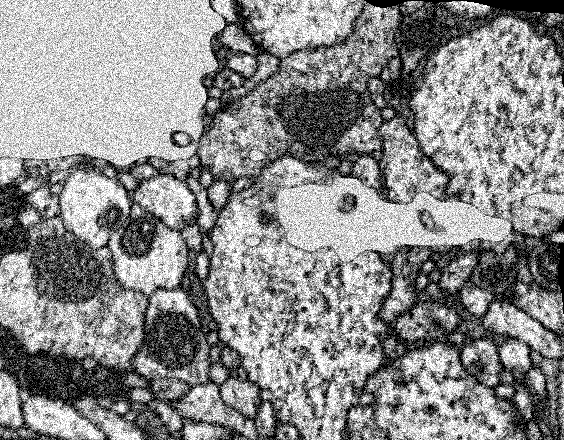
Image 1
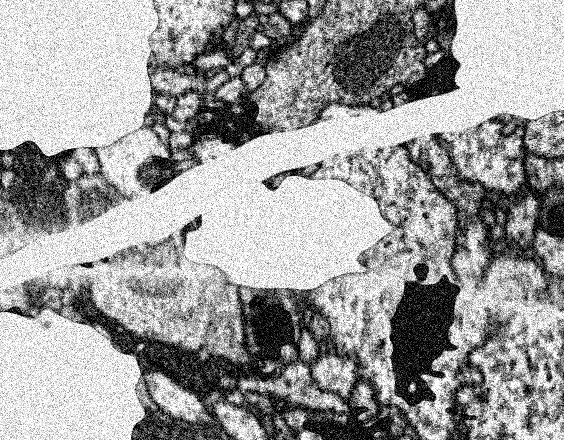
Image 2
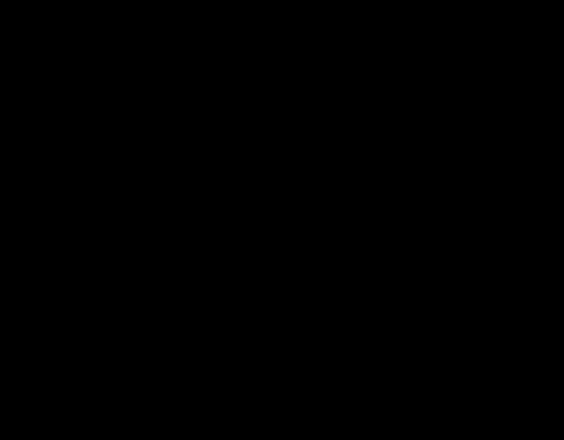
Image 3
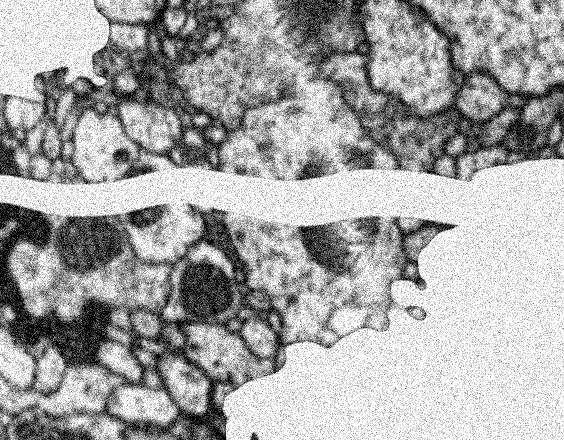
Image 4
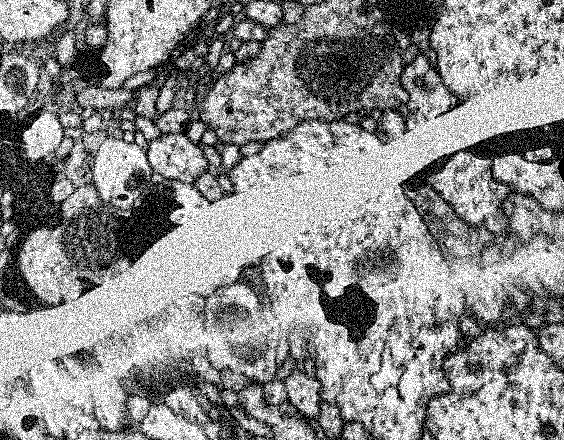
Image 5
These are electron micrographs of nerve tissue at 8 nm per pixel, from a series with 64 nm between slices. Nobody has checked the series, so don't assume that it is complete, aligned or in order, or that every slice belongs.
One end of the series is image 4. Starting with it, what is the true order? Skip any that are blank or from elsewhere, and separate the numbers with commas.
4, 5, 1, 2

